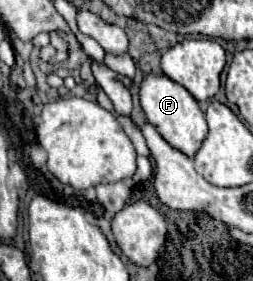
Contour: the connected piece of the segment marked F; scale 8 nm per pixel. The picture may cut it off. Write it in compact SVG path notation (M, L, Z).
M149 72L143 76L143 82L139 86L139 104L149 120L149 124L159 128L159 134L177 150L181 150L187 156L193 156L197 148L201 146L203 138L207 136L207 122L203 112L199 110L197 100L177 82L167 78L165 74Z

